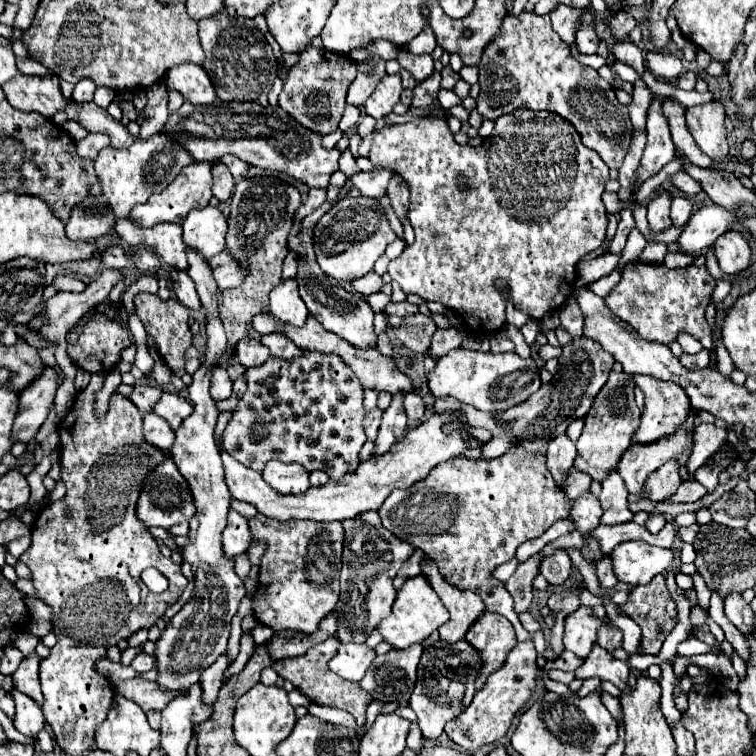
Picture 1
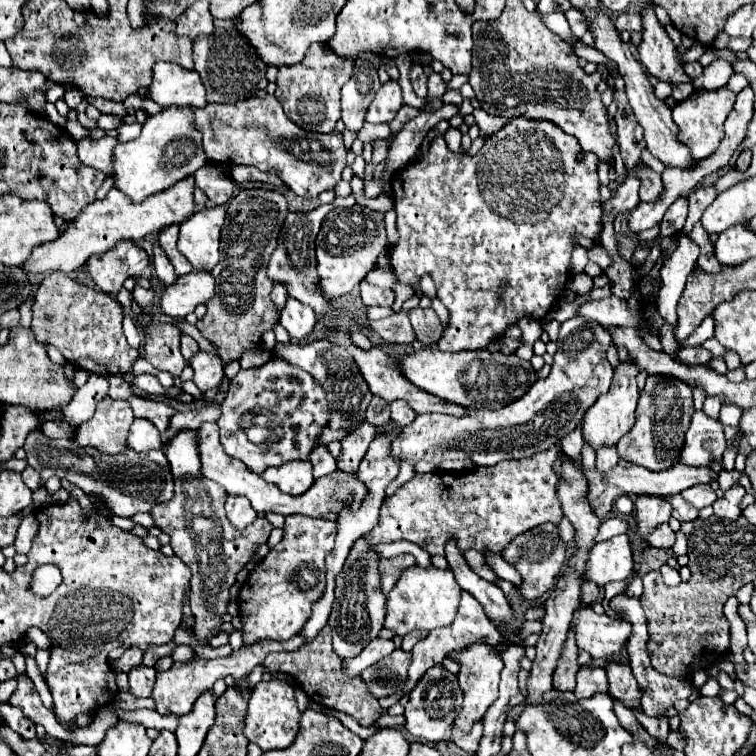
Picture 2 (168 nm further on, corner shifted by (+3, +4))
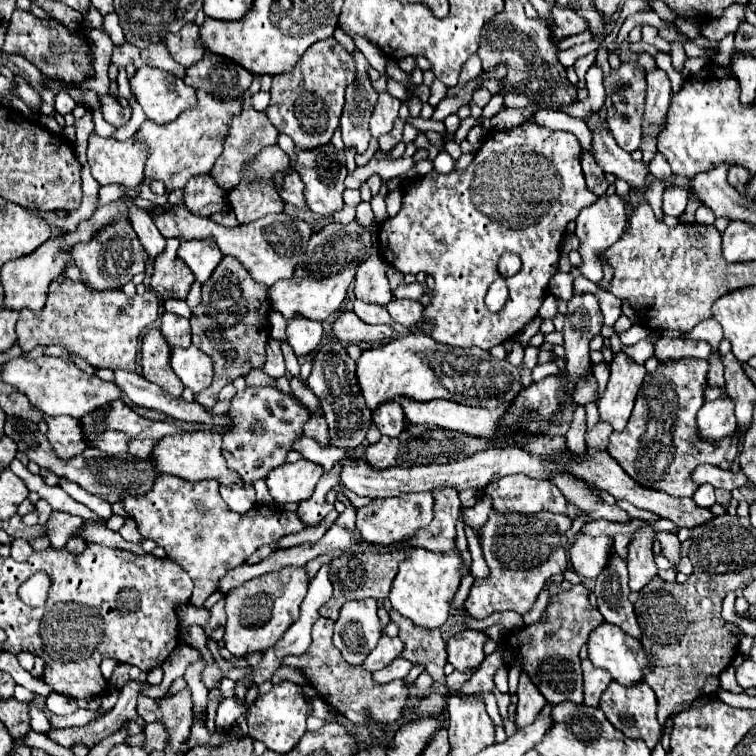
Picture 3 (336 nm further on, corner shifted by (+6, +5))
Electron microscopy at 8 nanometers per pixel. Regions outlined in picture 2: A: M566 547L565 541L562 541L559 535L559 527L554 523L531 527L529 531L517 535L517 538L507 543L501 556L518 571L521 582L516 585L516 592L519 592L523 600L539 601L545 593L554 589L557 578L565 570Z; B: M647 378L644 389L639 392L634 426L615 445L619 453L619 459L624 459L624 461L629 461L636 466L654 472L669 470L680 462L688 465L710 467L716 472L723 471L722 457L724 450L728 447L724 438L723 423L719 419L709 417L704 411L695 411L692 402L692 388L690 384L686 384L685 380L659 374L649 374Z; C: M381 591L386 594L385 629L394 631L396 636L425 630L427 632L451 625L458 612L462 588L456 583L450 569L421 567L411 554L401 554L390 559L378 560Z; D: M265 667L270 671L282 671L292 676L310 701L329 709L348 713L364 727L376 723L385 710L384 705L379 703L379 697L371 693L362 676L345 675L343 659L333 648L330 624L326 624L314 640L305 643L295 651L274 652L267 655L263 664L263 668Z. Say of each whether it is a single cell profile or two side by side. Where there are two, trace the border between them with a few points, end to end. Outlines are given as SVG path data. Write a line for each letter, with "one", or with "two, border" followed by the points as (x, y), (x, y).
A: one
B: two, border (695, 411), (684, 433), (684, 441), (680, 452), (681, 461)
C: two, border (415, 564), (407, 567), (401, 573), (387, 594)
D: one

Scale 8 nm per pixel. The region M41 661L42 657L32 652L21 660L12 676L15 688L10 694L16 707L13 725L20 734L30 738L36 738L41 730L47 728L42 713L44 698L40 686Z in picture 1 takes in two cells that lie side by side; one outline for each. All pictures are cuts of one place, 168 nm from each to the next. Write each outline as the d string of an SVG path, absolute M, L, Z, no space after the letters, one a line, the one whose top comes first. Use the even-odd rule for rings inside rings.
M32 652L21 660L19 668L14 671L12 679L15 686L14 689L25 693L37 701L42 706L44 701L42 689L40 686L40 665L42 657L37 652Z
M13 689L10 694L16 707L16 713L12 719L15 729L25 737L36 738L41 730L47 728L42 706L17 689Z

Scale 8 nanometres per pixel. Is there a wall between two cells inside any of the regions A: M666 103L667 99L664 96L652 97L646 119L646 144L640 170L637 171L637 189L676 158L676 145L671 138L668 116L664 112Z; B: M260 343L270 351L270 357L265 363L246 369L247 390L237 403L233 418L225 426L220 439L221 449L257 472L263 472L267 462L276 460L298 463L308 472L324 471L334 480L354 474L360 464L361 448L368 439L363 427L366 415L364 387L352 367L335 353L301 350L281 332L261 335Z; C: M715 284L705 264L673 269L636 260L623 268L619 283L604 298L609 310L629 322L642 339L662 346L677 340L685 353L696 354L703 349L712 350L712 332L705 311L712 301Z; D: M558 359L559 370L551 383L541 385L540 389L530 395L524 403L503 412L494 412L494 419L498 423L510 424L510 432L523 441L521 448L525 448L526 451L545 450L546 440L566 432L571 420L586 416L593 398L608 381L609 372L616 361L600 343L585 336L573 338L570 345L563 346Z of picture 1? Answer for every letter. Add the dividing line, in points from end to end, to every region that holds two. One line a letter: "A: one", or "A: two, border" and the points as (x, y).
A: one
B: two, border (302, 350), (300, 354), (293, 358), (270, 356)
C: two, border (677, 339), (676, 337), (680, 333), (688, 333), (696, 338), (704, 348)
D: one

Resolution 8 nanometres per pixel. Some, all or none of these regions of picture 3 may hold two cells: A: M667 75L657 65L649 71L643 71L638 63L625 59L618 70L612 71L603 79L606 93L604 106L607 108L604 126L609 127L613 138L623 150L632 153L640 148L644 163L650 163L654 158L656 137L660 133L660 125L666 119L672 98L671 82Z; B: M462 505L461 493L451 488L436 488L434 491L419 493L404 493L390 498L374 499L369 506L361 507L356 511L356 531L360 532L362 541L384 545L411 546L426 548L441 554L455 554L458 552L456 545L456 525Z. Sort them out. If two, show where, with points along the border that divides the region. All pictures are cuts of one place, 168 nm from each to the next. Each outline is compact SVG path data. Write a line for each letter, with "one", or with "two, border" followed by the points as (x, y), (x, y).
A: two, border (646, 71), (646, 93), (643, 103), (640, 147)
B: two, border (432, 491), (434, 503), (433, 517), (430, 522), (419, 532), (396, 544)

